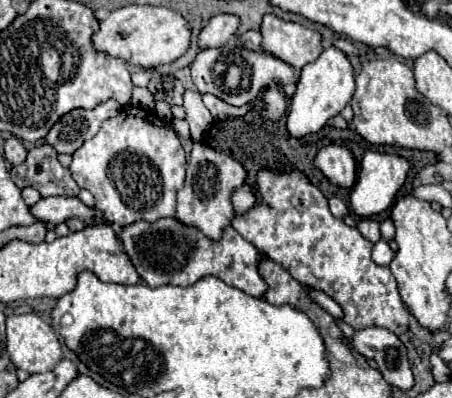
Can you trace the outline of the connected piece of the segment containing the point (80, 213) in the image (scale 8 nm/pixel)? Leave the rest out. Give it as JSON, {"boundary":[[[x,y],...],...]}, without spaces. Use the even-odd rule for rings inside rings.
{"boundary":[[[42,197],[34,205],[30,205],[30,213],[44,223],[64,223],[72,217],[80,217],[84,223],[102,221],[98,209],[88,209],[78,197]]]}

